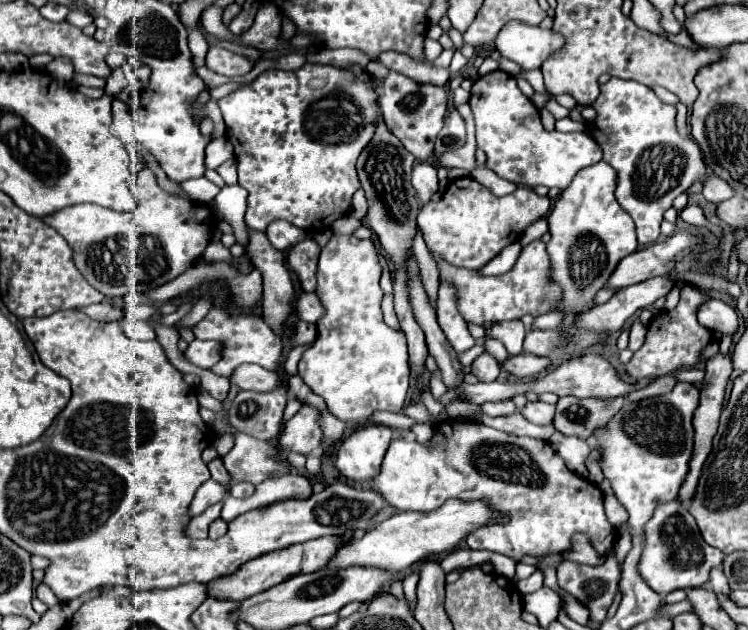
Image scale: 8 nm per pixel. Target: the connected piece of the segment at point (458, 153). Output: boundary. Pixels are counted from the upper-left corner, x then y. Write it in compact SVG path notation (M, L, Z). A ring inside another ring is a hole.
M464 103L457 108L465 120L467 141L461 150L447 150L445 154L437 156L437 162L445 168L465 168L473 170L475 168L475 151L477 149L475 137L475 122L468 103Z

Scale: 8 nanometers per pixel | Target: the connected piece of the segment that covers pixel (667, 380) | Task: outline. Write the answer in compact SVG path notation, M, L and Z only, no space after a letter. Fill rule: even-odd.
M663 376L663 378L657 378L655 382L651 382L649 386L641 388L641 390L635 390L631 392L627 398L631 402L639 402L643 398L653 398L653 396L659 396L659 394L667 394L671 392L671 388L677 384L677 380L673 376Z

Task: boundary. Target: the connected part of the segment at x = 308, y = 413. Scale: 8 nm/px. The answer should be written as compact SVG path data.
M301 406L301 410L285 422L279 434L279 446L285 452L311 454L321 444L321 428L319 428L319 412L311 406Z

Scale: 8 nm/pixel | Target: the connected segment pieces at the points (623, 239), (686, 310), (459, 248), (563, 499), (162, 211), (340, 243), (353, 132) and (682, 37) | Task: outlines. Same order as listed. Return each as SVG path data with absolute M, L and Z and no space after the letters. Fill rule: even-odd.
M597 162L575 174L569 188L565 188L547 216L551 240L547 252L551 256L553 280L563 288L563 302L559 310L569 310L563 326L579 312L591 308L593 296L603 288L617 262L637 250L633 220L621 210L615 198L617 174L607 162Z
M693 284L681 286L681 300L673 310L661 310L649 324L645 344L633 354L627 364L627 372L633 380L641 380L645 376L663 376L675 372L679 368L693 368L701 364L701 352L711 342L711 330L701 326L695 318L699 306L711 300L711 296L699 290Z
M463 176L451 180L441 200L427 202L419 210L417 224L431 254L459 268L479 270L505 246L519 240L529 224L547 214L549 206L551 200L537 196L531 188L517 188L513 194L499 198L475 178Z
M445 420L441 422L443 428L437 430L433 438L433 446L417 444L415 440L391 440L391 446L383 458L379 474L373 478L375 490L383 496L383 500L399 510L417 510L417 512L431 512L443 506L449 498L459 498L463 502L487 502L487 506L499 506L503 514L507 514L507 522L493 522L473 530L467 536L467 544L473 550L491 550L497 554L511 556L519 562L523 554L543 556L543 554L563 554L571 548L571 538L577 532L589 536L591 546L605 556L607 550L615 546L617 532L613 524L605 516L603 508L603 494L601 490L585 478L569 472L565 462L557 456L549 442L527 438L527 436L513 436L479 422L459 422L459 420Z
M149 168L137 174L131 190L137 198L137 208L131 214L119 214L95 204L79 204L43 218L71 246L75 266L83 278L107 298L125 296L141 280L143 290L153 290L183 274L187 264L203 254L209 242L207 234L215 226L209 206L163 192Z
M333 236L327 246L321 250L317 264L317 288L315 294L321 300L323 316L317 320L317 340L309 350L303 352L299 360L301 380L327 402L327 408L339 420L361 426L375 412L401 412L409 388L409 364L407 364L407 342L405 334L387 326L381 314L381 296L379 286L381 268L377 262L377 252L371 240L359 240L355 236Z
M303 64L295 72L265 70L251 84L219 100L227 124L227 140L233 144L239 184L249 192L245 224L251 230L265 232L273 220L287 220L297 228L317 234L351 210L351 196L359 188L355 162L375 134L377 94L371 86L359 82L351 72L325 64Z
M681 30L679 34L665 33L664 37L667 38L667 40L671 40L671 42L675 42L675 44L679 44L679 46L689 46L689 48L697 48L697 46L693 44L693 40L689 38L689 34L685 32L685 30Z

